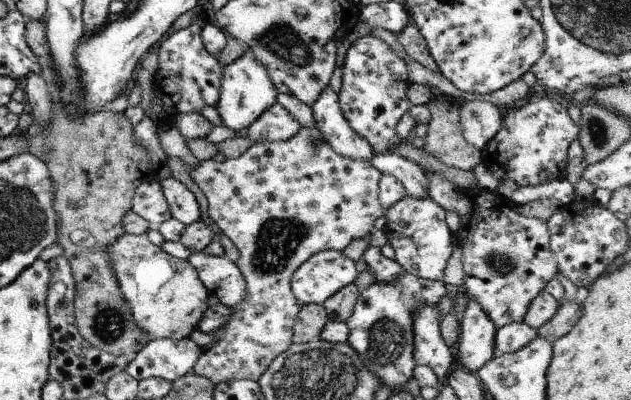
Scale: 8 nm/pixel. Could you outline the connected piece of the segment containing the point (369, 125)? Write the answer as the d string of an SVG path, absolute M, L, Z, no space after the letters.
M366 35L354 41L343 62L339 105L350 128L364 137L375 153L390 153L403 142L396 133L396 124L411 104L407 97L410 84L408 69L398 51L392 50L381 38Z

